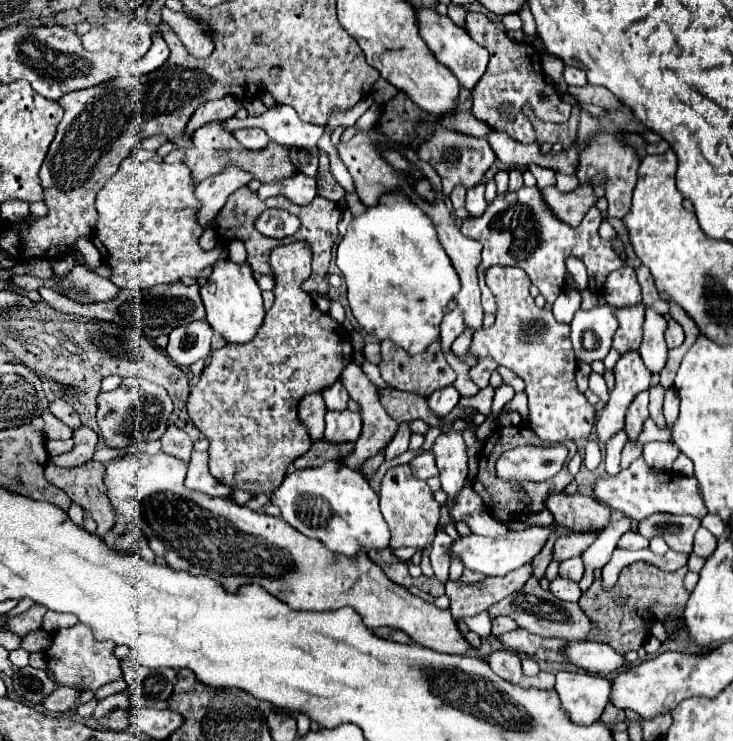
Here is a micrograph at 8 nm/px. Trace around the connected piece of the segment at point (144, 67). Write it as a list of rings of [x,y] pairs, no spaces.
[[[153,35],[153,45],[151,45],[151,49],[147,51],[145,57],[141,57],[141,59],[135,63],[133,73],[135,73],[135,75],[147,75],[147,73],[159,69],[159,67],[167,61],[167,57],[169,57],[169,47],[167,47],[167,43],[165,43],[159,35]]]

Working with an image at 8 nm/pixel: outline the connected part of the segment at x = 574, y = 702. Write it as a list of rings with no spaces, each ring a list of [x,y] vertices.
[[[557,673],[555,691],[561,697],[563,709],[577,725],[595,723],[609,697],[609,681],[605,677],[589,675],[589,673]]]

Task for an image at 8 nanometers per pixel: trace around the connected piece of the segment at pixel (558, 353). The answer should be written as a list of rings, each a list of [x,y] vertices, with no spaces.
[[[517,267],[485,269],[485,283],[497,301],[497,319],[493,327],[479,329],[473,335],[477,357],[491,357],[499,365],[521,375],[529,395],[529,425],[541,441],[561,443],[567,439],[589,437],[595,425],[595,407],[579,393],[575,383],[577,359],[569,341],[569,325],[557,323],[551,307],[537,307],[529,293],[531,281]]]

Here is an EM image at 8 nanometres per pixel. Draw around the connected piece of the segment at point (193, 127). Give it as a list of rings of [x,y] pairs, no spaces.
[[[223,97],[219,101],[209,101],[209,103],[203,103],[191,117],[189,121],[189,131],[191,135],[205,123],[209,121],[215,121],[215,119],[229,119],[237,113],[237,109],[241,109],[241,101],[237,97]]]

